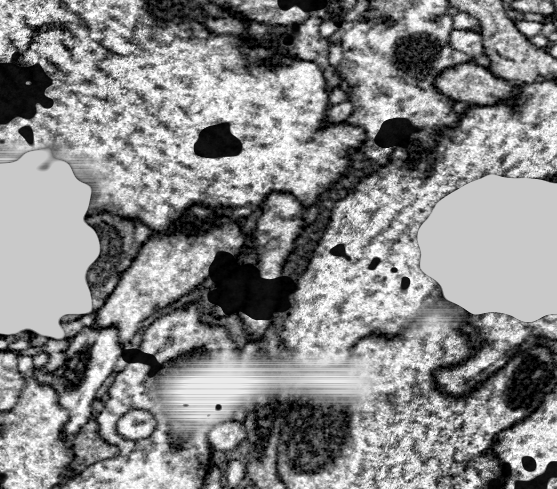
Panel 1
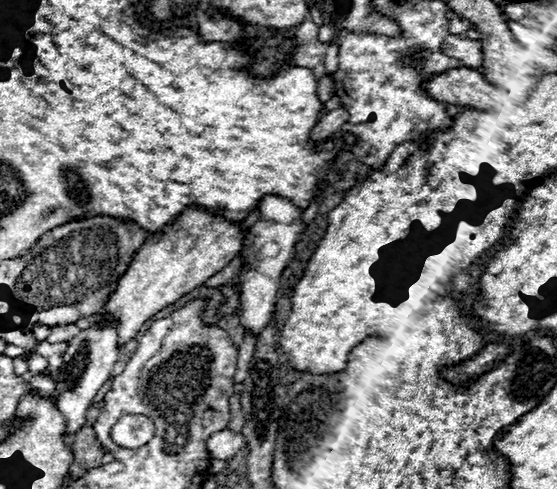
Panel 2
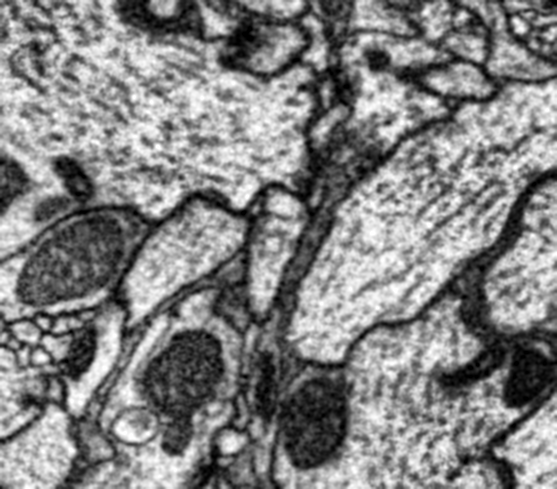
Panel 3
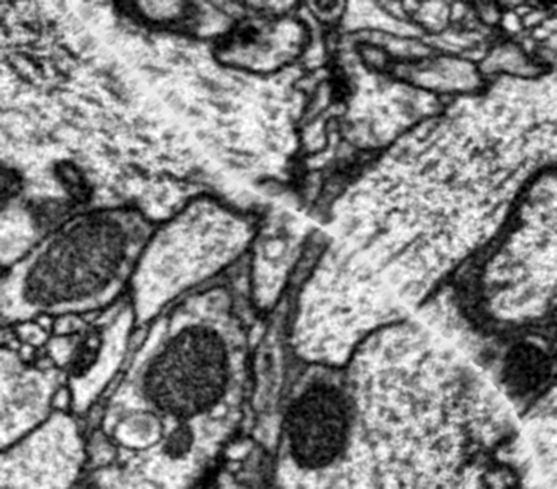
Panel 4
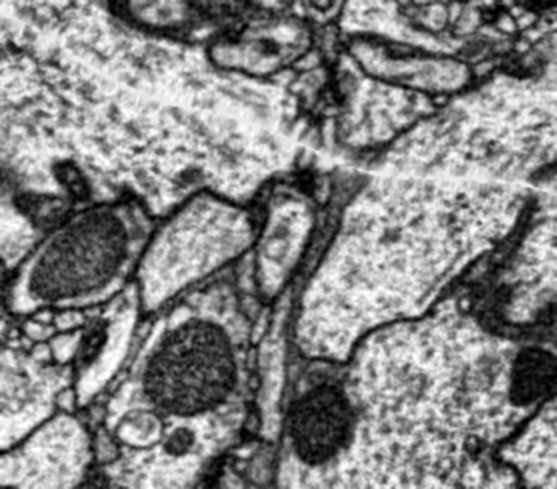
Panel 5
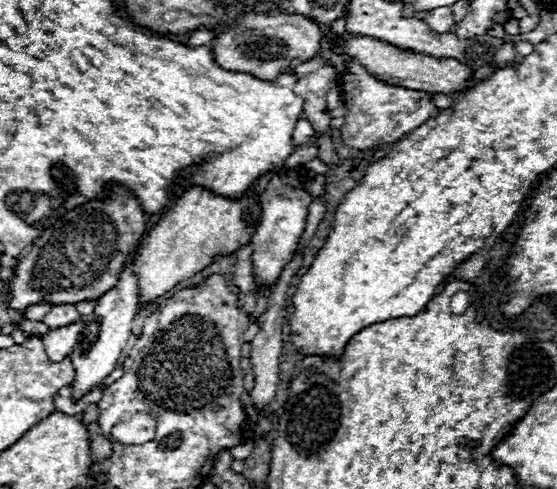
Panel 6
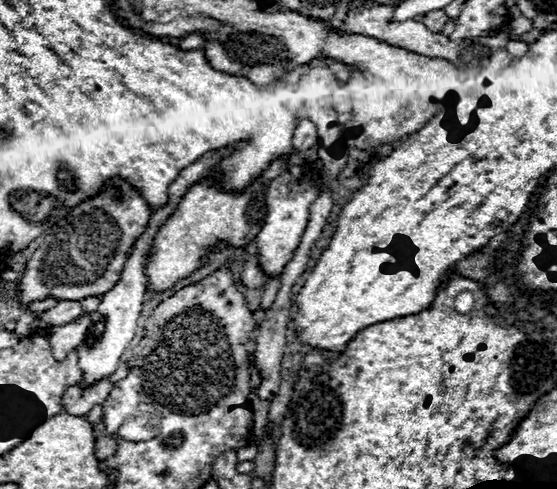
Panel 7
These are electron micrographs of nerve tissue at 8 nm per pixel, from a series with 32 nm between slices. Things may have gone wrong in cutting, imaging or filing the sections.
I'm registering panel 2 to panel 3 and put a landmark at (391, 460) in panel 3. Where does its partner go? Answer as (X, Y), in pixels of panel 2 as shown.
(394, 454)

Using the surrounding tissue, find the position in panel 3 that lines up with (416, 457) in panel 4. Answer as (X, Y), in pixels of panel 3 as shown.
(413, 453)

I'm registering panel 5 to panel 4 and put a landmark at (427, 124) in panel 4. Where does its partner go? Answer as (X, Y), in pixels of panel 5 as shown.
(424, 126)

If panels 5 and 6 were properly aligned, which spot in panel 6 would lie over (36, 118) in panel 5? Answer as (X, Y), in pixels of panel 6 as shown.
(30, 116)

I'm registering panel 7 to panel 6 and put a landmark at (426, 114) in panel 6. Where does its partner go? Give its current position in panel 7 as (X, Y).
(430, 112)

